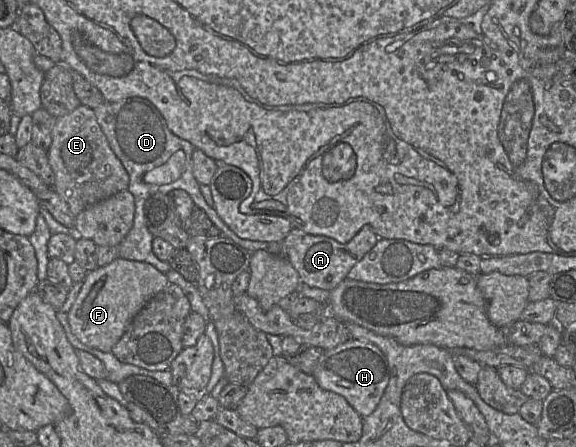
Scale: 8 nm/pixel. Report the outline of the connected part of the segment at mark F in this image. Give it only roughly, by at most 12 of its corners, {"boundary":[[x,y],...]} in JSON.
{"boundary":[[119,257],[87,272],[68,312],[72,333],[111,352],[169,283]]}

